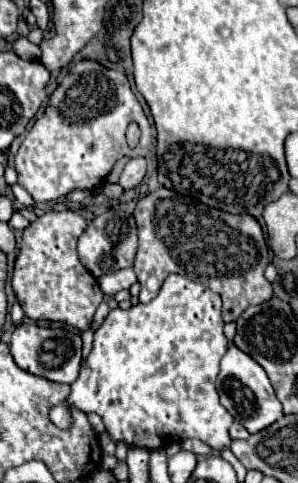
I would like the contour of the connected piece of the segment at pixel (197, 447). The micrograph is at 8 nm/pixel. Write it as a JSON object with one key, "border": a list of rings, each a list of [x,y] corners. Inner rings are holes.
{"border":[[[185,439],[185,441],[181,441],[181,447],[195,453],[195,455],[199,455],[199,457],[205,457],[205,455],[213,453],[213,449],[207,443],[199,441],[199,439]]]}

